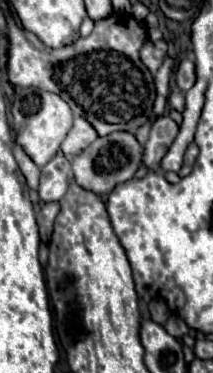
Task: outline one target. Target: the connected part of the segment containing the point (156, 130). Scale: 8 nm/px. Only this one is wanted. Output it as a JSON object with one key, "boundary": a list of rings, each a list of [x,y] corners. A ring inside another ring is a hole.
{"boundary":[[[162,115],[150,129],[150,139],[144,145],[144,163],[150,171],[158,169],[160,159],[166,155],[168,147],[178,135],[178,125],[170,119],[170,115]]]}

